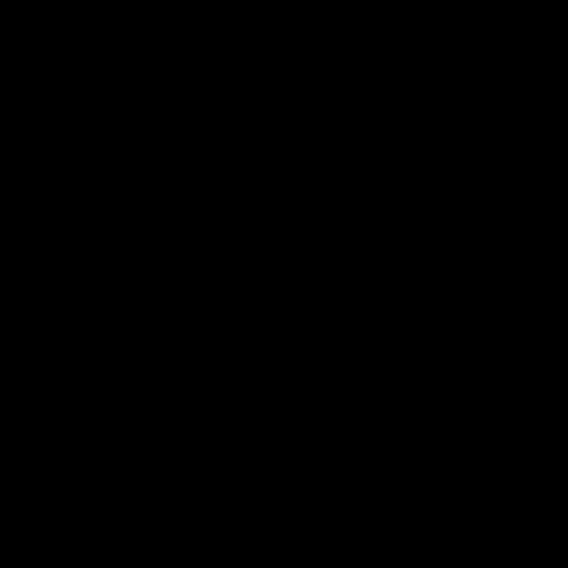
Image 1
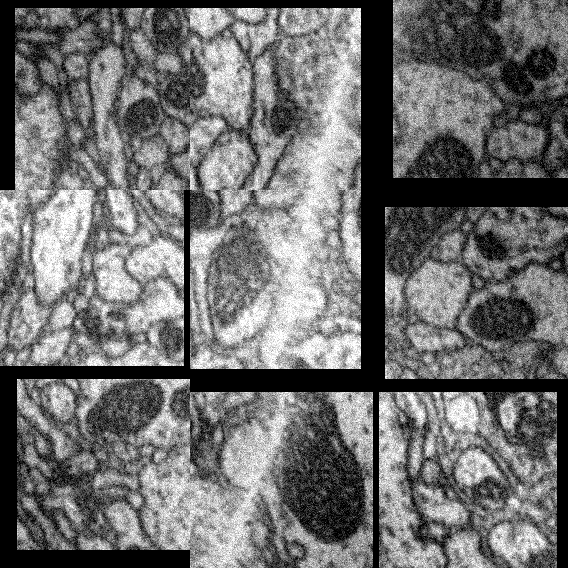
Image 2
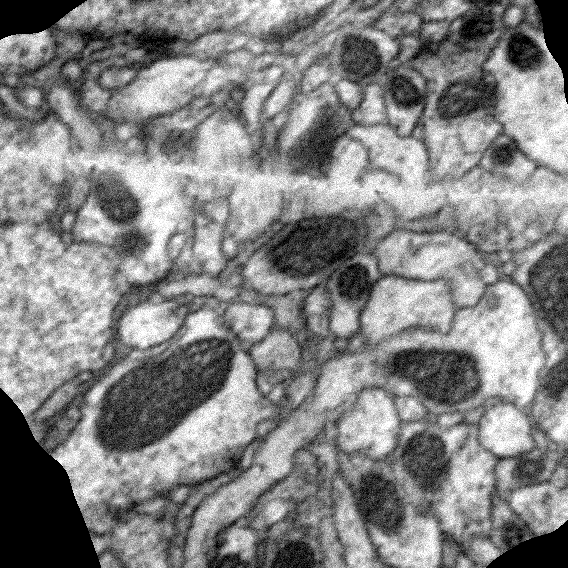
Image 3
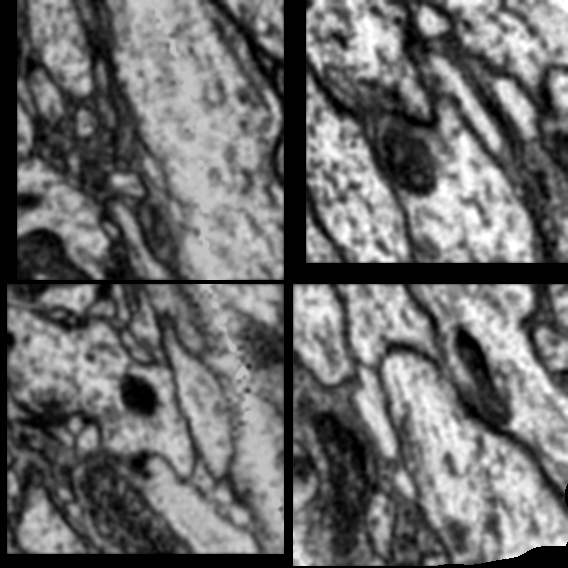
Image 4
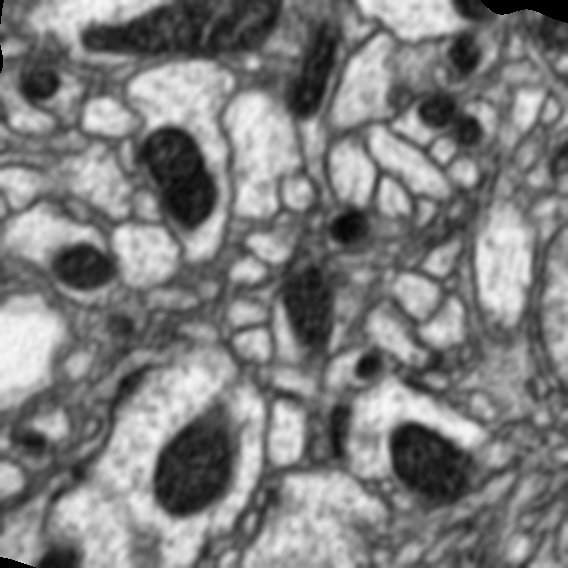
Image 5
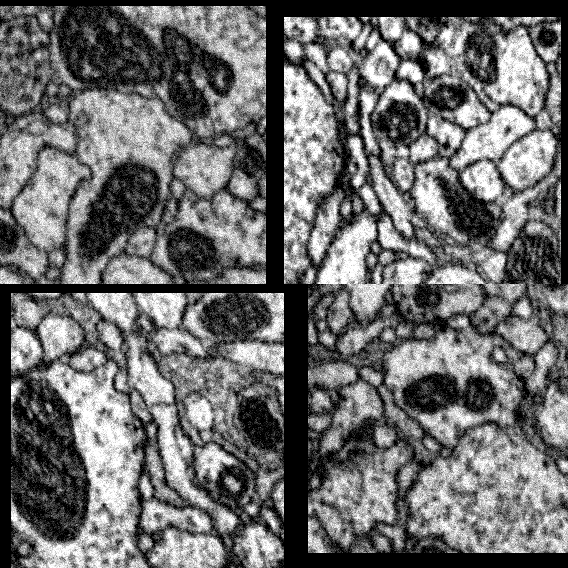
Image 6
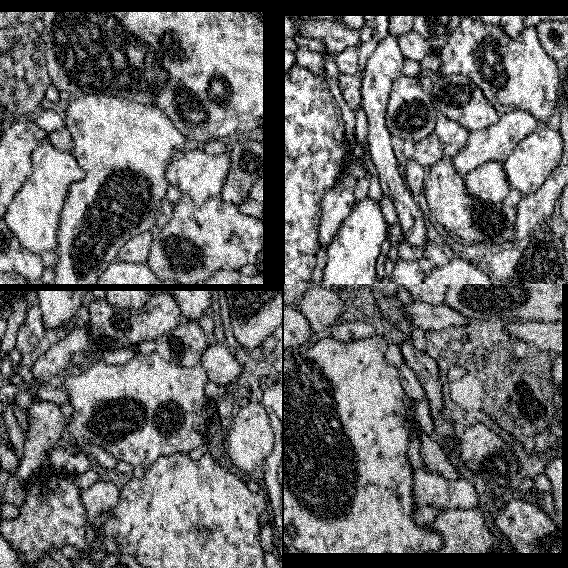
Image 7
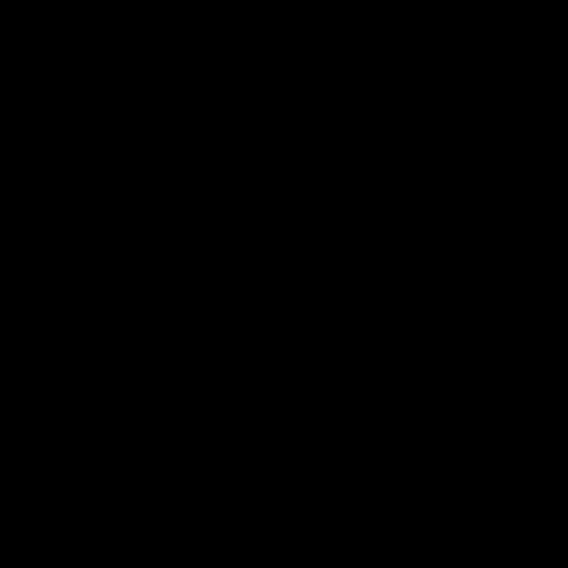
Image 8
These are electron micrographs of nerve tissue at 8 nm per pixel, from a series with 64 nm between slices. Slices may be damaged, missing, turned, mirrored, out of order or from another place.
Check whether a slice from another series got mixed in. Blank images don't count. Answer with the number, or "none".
4

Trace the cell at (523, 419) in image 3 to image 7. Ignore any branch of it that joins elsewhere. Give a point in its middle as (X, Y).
(200, 175)

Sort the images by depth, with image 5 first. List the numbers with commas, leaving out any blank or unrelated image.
5, 2, 7, 6, 3

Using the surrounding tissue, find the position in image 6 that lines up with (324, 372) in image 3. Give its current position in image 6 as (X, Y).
(100, 306)

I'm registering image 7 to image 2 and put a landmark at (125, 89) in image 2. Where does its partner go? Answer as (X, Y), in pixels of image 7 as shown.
(398, 88)

